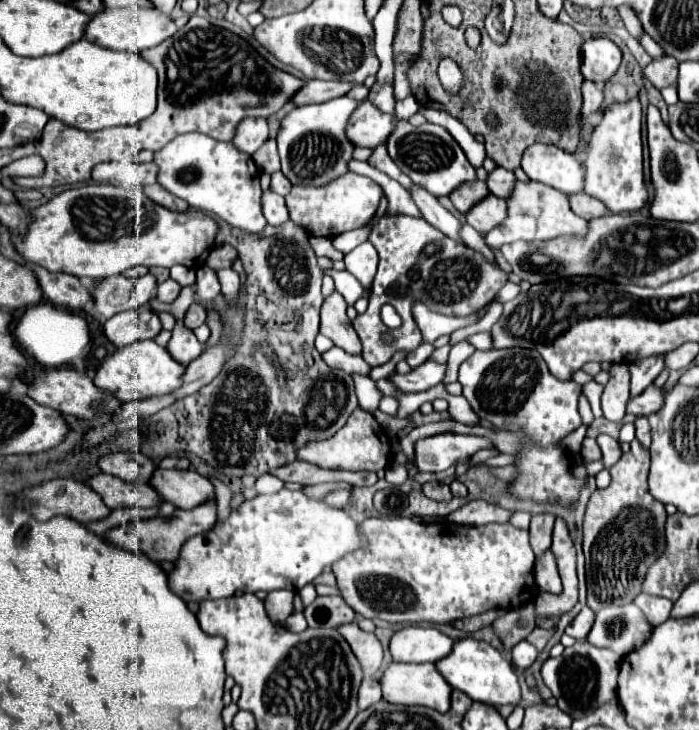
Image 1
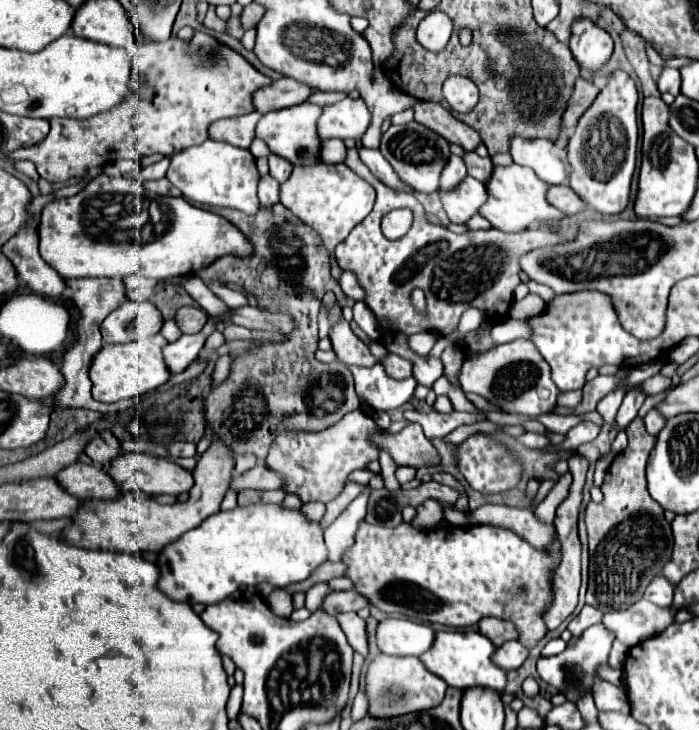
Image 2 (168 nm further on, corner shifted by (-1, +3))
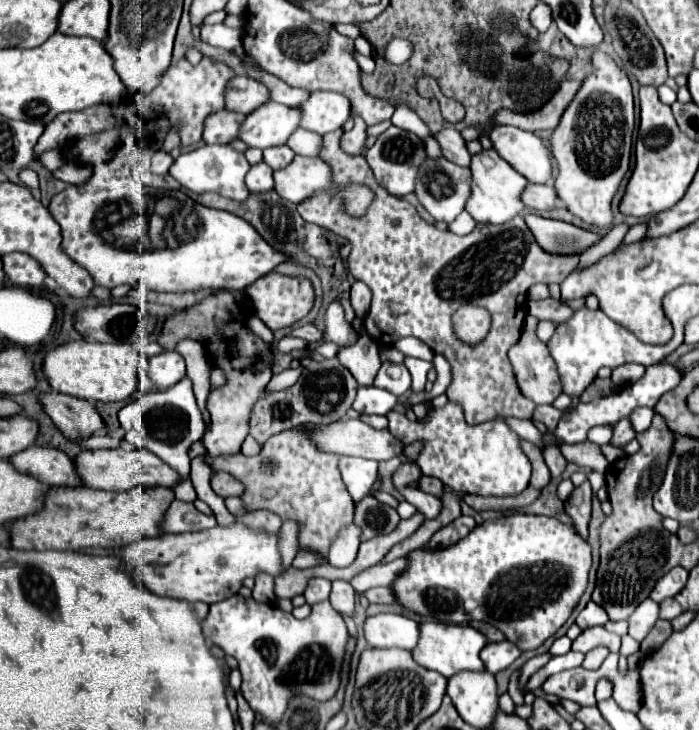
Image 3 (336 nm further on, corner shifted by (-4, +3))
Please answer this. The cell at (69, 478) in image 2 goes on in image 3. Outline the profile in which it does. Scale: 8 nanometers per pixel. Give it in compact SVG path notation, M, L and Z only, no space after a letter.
M30 446L10 460L20 472L46 482L52 488L58 486L84 486L74 462L56 448Z

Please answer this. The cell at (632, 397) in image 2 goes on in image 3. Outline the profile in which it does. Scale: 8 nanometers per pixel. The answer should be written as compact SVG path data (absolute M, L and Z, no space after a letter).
M622 418L620 422L614 424L614 436L612 436L612 444L614 446L624 446L626 442L630 442L632 438L636 438L636 432L632 428L630 418Z

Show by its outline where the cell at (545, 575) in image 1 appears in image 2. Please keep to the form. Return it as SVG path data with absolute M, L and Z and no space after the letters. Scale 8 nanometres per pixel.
M499 504L479 506L471 514L463 514L453 506L443 506L443 518L453 526L473 526L473 524L503 526L507 530L513 530L517 536L521 536L539 550L547 550L555 536L553 524L541 522L533 512Z

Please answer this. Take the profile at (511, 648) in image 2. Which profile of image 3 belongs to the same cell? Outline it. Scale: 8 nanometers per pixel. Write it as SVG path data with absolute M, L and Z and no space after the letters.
M504 640L488 644L488 648L484 648L484 654L480 654L480 658L484 658L484 666L488 666L490 674L498 674L506 670L520 654L522 652L514 642Z

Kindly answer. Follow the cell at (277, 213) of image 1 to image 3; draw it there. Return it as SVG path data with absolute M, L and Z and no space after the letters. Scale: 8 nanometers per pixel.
M260 162L260 164L252 166L250 172L246 174L246 186L254 194L272 192L274 190L274 172L270 170L268 164Z

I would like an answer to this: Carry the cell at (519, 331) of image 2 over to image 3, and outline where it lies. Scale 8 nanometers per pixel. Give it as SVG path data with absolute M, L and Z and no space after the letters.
M542 320L542 322L538 322L538 326L536 326L536 336L538 336L542 342L548 342L550 336L554 334L554 328L556 328L554 322Z

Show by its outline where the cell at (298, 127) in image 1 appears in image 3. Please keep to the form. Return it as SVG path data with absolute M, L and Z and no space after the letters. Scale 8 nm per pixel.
M268 102L246 116L240 128L240 140L252 148L284 146L300 126L302 112L278 102Z

